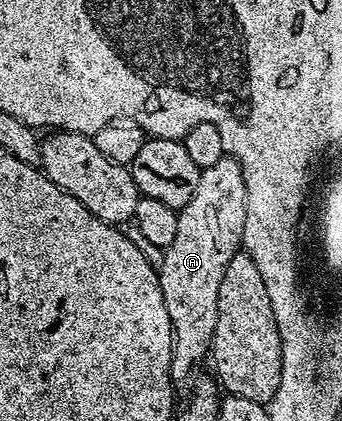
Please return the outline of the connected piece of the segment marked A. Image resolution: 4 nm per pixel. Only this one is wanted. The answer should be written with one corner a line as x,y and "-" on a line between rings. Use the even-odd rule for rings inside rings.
226,157
215,161
215,165
201,168
199,185
195,185
191,201
178,210
179,229
175,229
175,241
164,248
162,255
165,256
159,262
157,272
173,326
169,376
174,384
181,385
185,378
188,380
198,370
197,362
210,354
219,305
219,284
227,270
227,261
243,247
241,238
247,221
248,196
249,189
245,186
239,161

